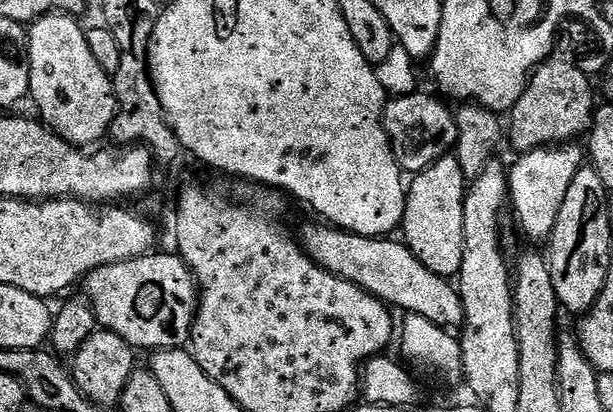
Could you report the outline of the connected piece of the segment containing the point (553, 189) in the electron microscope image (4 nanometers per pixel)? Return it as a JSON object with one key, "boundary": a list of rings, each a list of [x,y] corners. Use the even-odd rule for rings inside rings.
{"boundary":[[[567,142],[561,146],[538,148],[535,152],[523,152],[517,157],[514,165],[509,165],[508,179],[510,181],[509,207],[512,216],[518,219],[522,232],[531,240],[531,245],[549,241],[553,227],[560,215],[560,208],[567,197],[568,186],[572,178],[584,167],[588,160],[588,152],[581,143]]]}

